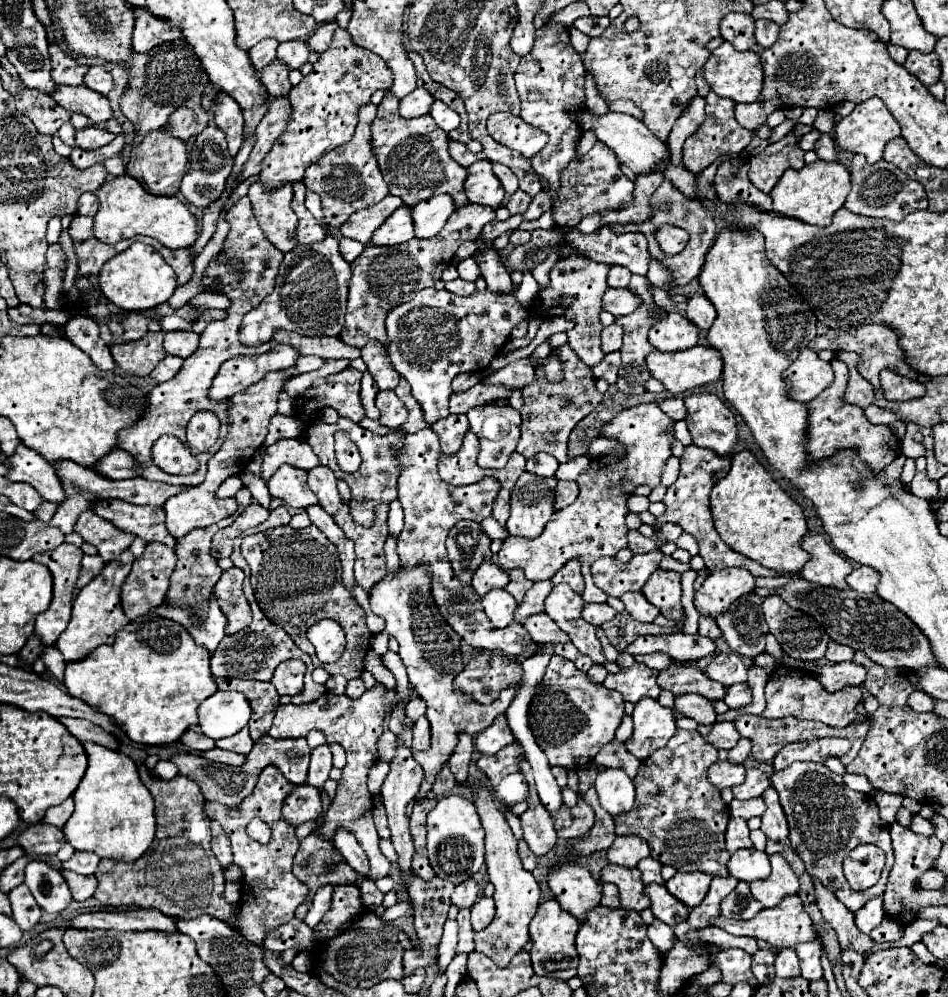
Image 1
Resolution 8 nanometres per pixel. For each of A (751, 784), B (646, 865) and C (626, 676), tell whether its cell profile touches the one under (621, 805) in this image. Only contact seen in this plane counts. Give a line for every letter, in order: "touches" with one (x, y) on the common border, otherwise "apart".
A: apart
B: apart
C: apart

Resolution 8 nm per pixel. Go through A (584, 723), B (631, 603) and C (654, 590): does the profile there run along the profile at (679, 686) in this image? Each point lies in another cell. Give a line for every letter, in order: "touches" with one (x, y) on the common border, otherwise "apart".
A: apart
B: apart
C: apart

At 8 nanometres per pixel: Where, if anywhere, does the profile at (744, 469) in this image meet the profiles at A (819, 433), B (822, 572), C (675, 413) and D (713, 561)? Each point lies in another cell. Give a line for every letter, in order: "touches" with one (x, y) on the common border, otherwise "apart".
A: apart
B: touches (804, 550)
C: apart
D: touches (724, 541)

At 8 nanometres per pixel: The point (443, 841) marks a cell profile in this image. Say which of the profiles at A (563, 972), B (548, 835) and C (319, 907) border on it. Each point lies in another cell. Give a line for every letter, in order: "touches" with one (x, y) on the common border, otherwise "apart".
A: apart
B: apart
C: apart

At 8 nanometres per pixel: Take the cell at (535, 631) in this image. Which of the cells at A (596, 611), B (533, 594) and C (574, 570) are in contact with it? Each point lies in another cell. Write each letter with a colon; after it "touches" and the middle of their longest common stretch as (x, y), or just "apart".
A: apart
B: touches (530, 616)
C: apart

